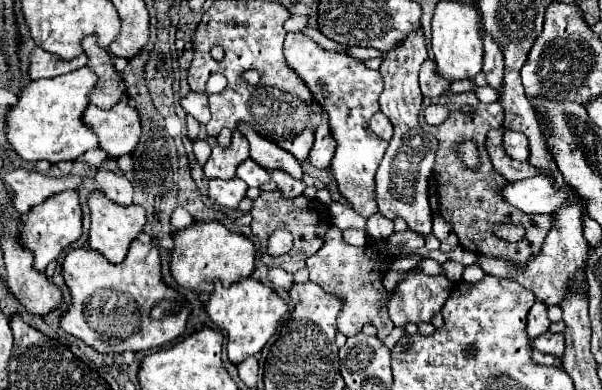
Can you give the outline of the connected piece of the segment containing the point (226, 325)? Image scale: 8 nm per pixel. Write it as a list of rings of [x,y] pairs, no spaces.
[[[242,278],[238,284],[232,284],[230,288],[224,288],[220,282],[214,284],[214,292],[210,294],[210,300],[206,304],[206,314],[210,320],[228,334],[226,342],[226,354],[232,364],[240,364],[248,356],[258,354],[270,336],[278,328],[278,320],[288,312],[286,302],[266,284],[252,280],[252,278]]]

